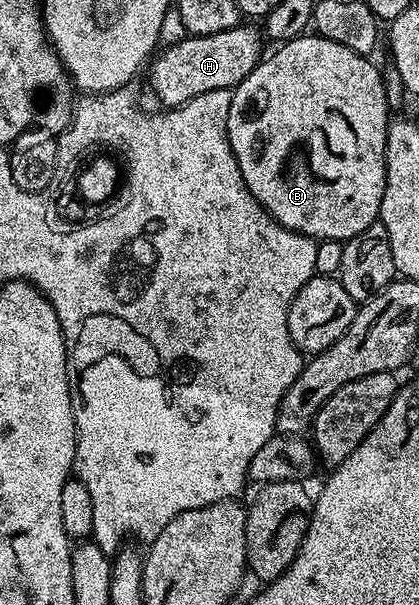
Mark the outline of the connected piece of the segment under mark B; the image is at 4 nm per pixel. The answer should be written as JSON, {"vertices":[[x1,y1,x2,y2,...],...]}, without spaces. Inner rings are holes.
{"vertices":[[315,33,297,35,294,39,281,42,272,56,261,58,258,66,247,75,232,91,230,113,226,117,226,133,230,145,234,149,234,157,238,161,238,169,246,181,246,189,264,207,264,210,281,223,286,229,308,235,311,239,347,241,362,233,371,223,380,217,380,206,386,189,386,145,388,144,388,91,384,88,384,79,380,71,371,62,371,58,346,49,346,45,338,45,338,41,330,41],[256,103,264,103,260,116,256,119],[256,142,264,143,256,155]]}

